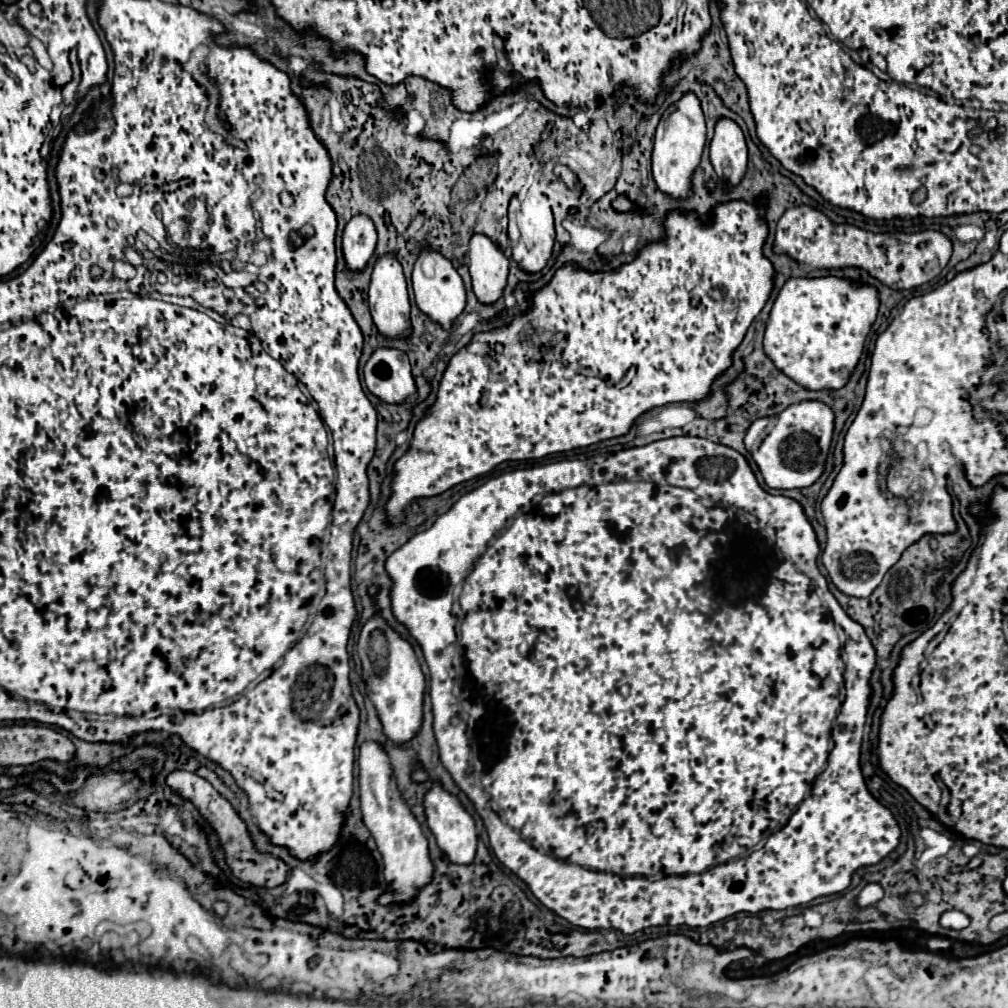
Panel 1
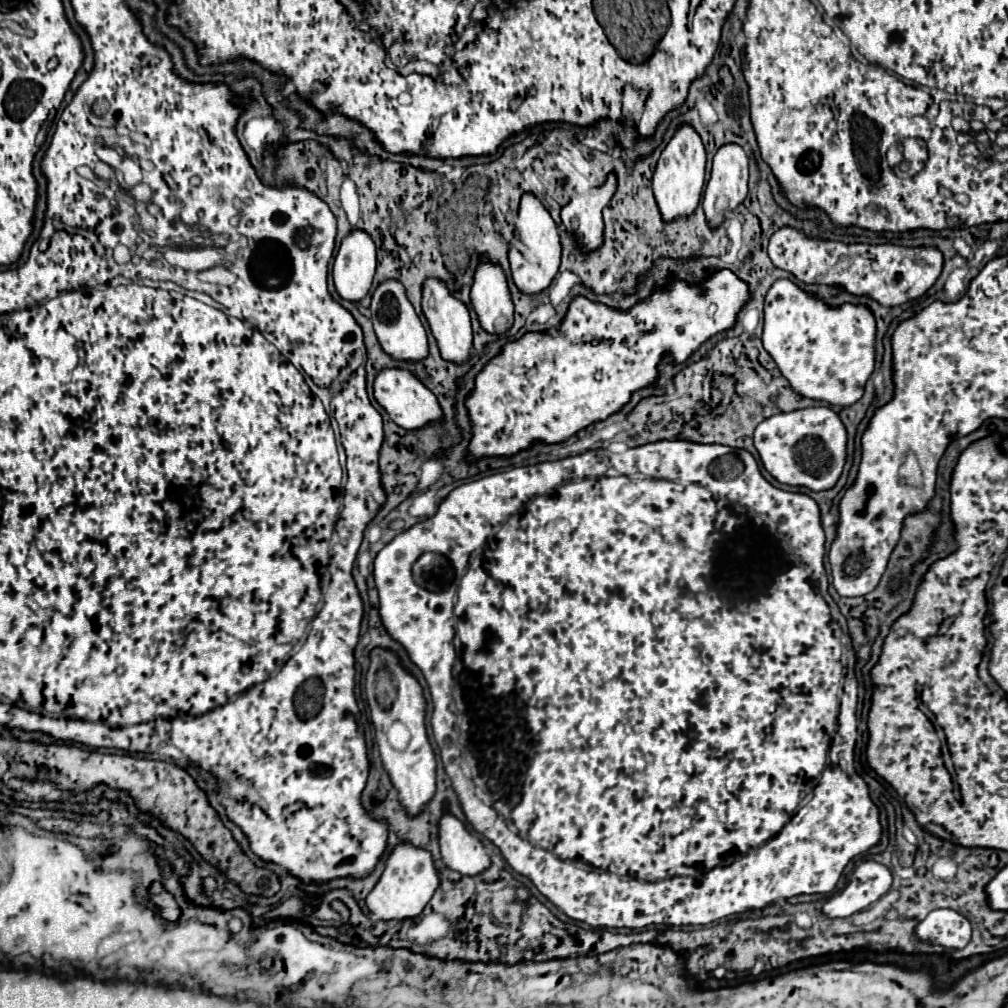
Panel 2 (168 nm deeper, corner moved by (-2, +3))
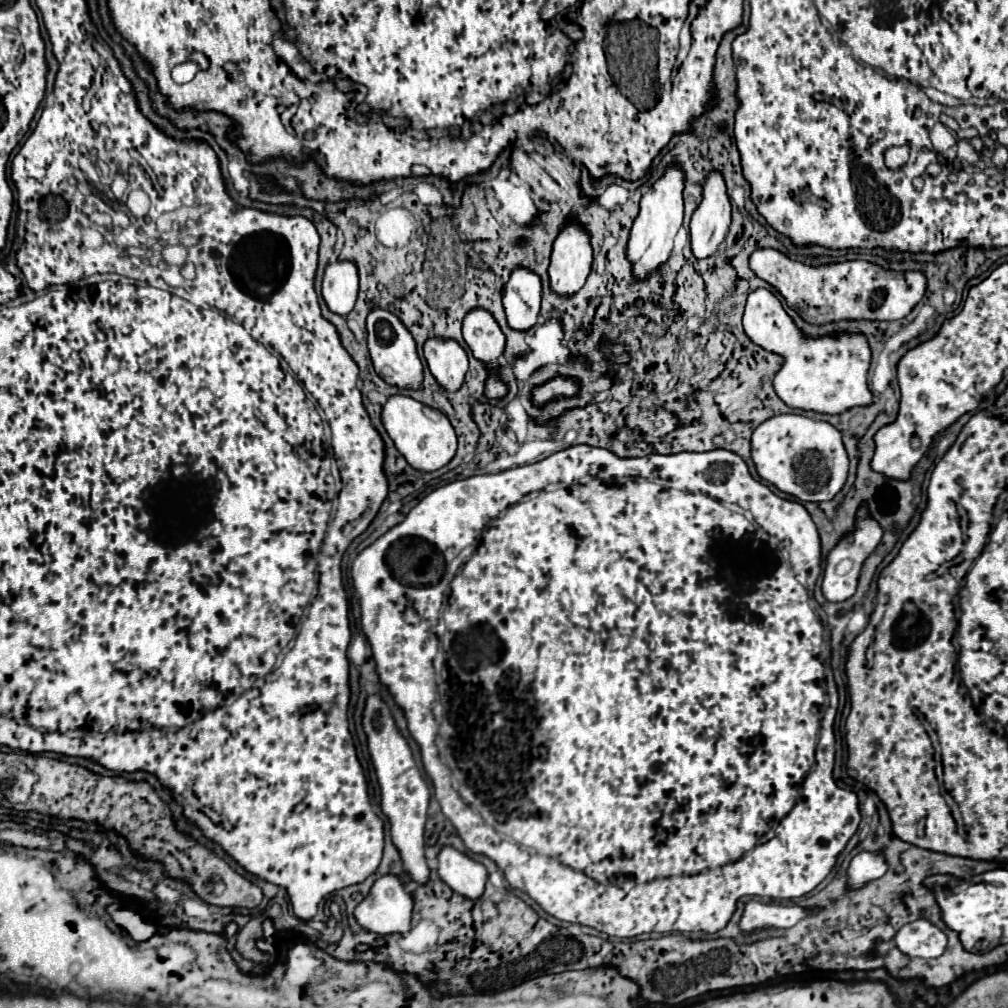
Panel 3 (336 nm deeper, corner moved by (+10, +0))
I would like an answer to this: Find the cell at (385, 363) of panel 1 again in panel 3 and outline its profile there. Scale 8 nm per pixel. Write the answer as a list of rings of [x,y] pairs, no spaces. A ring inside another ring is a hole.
[[[392,395],[382,405],[382,423],[394,441],[396,449],[406,457],[406,461],[418,471],[436,471],[444,467],[456,453],[456,433],[448,417],[412,397]]]

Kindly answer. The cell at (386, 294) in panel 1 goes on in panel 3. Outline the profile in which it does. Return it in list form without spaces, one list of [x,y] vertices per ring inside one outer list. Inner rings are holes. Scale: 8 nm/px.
[[[372,309],[366,317],[366,331],[368,331],[368,351],[374,363],[376,373],[390,385],[416,389],[422,383],[422,363],[416,353],[414,337],[410,337],[410,331],[394,313],[386,309]]]

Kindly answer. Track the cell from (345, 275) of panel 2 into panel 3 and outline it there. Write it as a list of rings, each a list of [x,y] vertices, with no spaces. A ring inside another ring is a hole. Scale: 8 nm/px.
[[[334,261],[326,265],[322,297],[332,313],[348,315],[358,295],[358,267],[352,261]]]

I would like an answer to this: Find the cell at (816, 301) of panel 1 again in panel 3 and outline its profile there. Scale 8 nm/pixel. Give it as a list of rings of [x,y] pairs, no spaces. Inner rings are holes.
[[[764,287],[748,295],[744,331],[756,345],[770,353],[778,353],[784,359],[784,365],[774,377],[774,389],[788,407],[838,415],[850,407],[872,403],[872,393],[866,385],[870,347],[862,333],[840,331],[822,337],[806,335],[784,311],[778,297]]]

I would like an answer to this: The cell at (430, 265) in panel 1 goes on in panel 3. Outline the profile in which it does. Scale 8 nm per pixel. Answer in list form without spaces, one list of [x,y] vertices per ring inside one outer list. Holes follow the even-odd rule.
[[[430,337],[430,341],[424,343],[424,357],[430,367],[430,373],[444,389],[460,389],[468,371],[468,355],[458,341]]]

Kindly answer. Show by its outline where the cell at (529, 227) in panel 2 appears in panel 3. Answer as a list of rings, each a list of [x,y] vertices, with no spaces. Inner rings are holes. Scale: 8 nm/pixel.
[[[516,267],[502,289],[502,303],[512,329],[530,329],[538,321],[542,281],[528,267]]]

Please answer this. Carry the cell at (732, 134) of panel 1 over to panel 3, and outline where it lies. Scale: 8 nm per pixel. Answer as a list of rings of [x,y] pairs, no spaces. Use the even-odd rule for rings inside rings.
[[[710,173],[702,185],[702,201],[690,221],[692,253],[696,257],[710,257],[724,239],[730,227],[730,197],[722,173]]]

